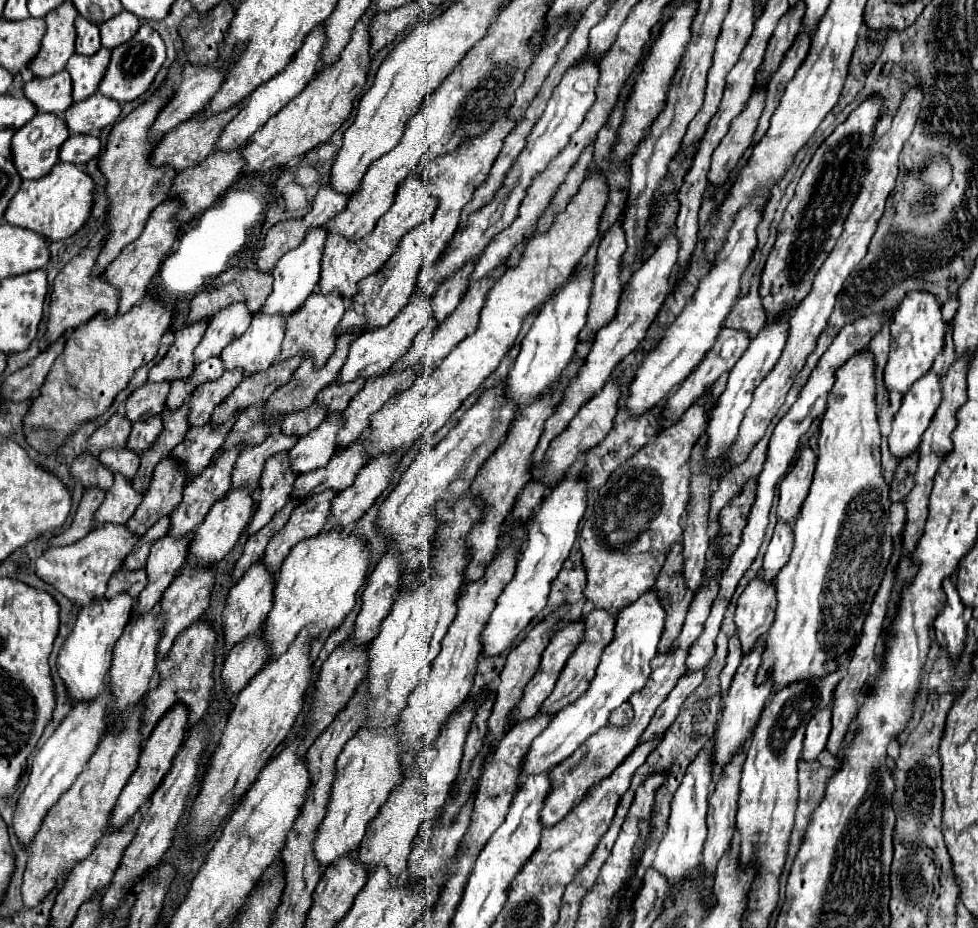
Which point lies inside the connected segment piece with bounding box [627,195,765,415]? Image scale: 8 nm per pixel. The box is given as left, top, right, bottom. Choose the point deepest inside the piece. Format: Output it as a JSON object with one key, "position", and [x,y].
{"position":[693,333]}

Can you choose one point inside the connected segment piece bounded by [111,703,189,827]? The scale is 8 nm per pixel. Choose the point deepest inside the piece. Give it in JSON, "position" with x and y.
{"position":[162,745]}

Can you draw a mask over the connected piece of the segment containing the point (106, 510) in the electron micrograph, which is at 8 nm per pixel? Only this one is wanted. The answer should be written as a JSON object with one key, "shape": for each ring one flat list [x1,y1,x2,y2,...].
{"shape":[[115,475,113,487,107,491,107,497,99,511,95,513,95,525,101,523,127,523,127,519,135,513,139,503,143,501,143,493,135,491,127,479]]}

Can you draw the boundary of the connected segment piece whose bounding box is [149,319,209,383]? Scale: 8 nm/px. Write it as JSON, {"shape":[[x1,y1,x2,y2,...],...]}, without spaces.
{"shape":[[209,319,199,321,197,325,193,325,195,333,199,335,191,335,191,325,179,329,175,333,175,343,171,345,171,349,167,351,167,355,149,371,149,381,163,381,163,379,185,379,187,375,191,375,191,371,195,369,195,361,193,361,193,351,195,347,201,343,203,339,203,331,209,325]]}

